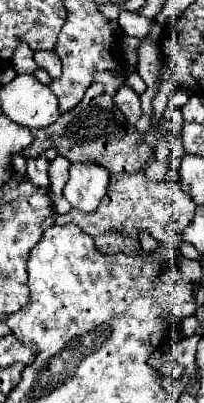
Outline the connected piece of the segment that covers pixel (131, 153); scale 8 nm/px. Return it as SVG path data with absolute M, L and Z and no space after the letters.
M124 64L114 72L96 72L90 88L86 90L82 102L74 112L66 112L54 124L46 128L36 128L34 144L26 148L26 158L36 158L44 154L48 148L56 148L60 156L68 158L70 162L90 162L98 160L102 166L110 170L110 174L132 174L142 170L146 164L154 160L154 150L144 142L134 126L122 116L122 112L114 104L114 92L126 82L126 76L134 72L136 66Z

